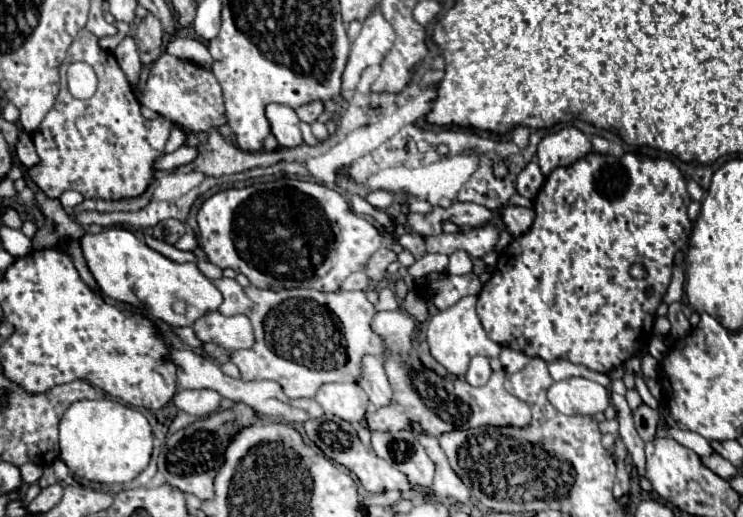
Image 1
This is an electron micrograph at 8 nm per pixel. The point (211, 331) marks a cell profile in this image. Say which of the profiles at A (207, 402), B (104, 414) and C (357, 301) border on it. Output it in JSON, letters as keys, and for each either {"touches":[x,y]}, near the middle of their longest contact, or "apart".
{"A":"apart","B":"apart","C":{"touches":[250,324]}}

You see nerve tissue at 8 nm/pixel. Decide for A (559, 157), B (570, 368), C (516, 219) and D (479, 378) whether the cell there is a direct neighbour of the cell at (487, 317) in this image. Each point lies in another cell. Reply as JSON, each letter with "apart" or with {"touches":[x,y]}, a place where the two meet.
{"A":{"touches":[569,164]},"B":{"touches":[579,364]},"C":{"touches":[531,224]},"D":"apart"}

